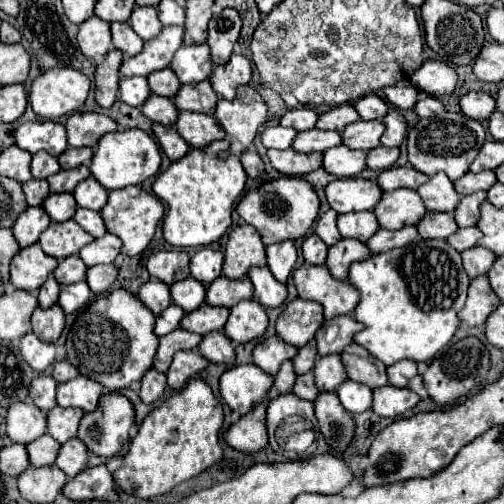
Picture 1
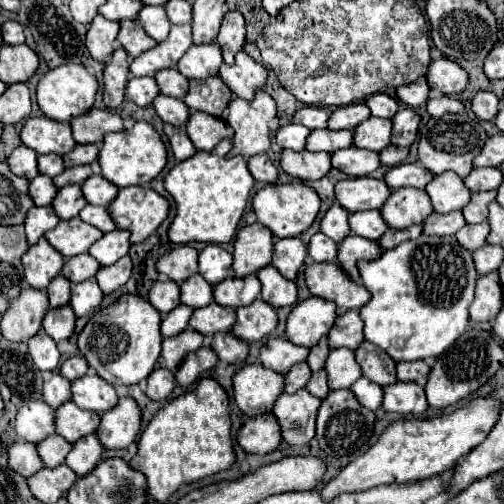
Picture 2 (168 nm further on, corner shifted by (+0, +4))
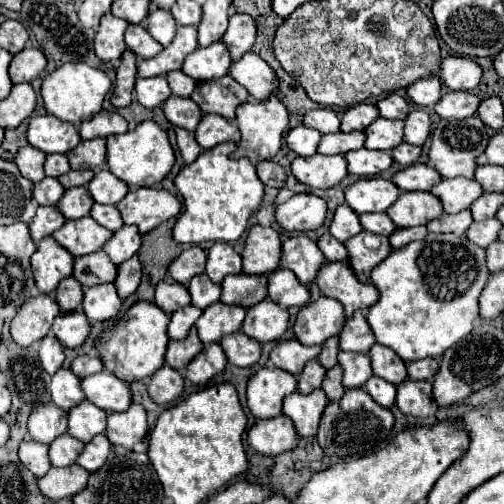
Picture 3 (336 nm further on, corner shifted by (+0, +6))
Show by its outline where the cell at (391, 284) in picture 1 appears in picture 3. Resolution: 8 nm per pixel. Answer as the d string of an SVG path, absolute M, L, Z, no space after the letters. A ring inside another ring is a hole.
M428 234L424 240L394 250L372 270L372 284L380 290L380 300L368 310L368 324L376 334L376 342L392 348L404 362L442 356L452 344L464 338L472 328L478 312L478 296L488 282L486 250L456 234Z

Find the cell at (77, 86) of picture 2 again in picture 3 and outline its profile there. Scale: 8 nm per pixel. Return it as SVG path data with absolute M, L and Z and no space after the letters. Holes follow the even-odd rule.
M84 62L64 64L64 66L56 68L54 72L50 72L42 82L44 108L48 114L54 114L64 122L80 124L84 120L90 120L92 116L96 116L102 110L102 102L110 90L110 86L112 86L110 78L98 68L92 68Z

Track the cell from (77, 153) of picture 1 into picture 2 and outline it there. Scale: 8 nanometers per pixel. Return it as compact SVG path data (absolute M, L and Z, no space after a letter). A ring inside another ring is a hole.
M76 144L74 150L64 154L62 158L64 158L66 168L80 166L80 164L90 164L98 158L98 146L96 144Z

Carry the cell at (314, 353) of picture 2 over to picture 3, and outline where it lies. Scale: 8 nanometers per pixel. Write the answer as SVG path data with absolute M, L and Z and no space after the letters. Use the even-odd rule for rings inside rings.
M338 338L326 340L326 344L322 346L322 352L318 356L320 364L324 364L324 368L334 368L336 366L336 356L338 356Z

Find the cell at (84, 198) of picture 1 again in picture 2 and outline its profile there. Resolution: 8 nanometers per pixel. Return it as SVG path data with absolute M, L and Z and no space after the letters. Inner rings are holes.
M90 176L84 184L82 184L82 194L86 198L88 204L96 204L96 206L108 206L116 194L118 188L114 184L110 184L106 178L102 176Z

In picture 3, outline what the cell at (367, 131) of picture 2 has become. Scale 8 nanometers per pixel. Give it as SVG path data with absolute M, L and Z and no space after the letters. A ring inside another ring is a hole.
M378 118L366 128L366 148L371 150L392 150L404 142L404 122Z

